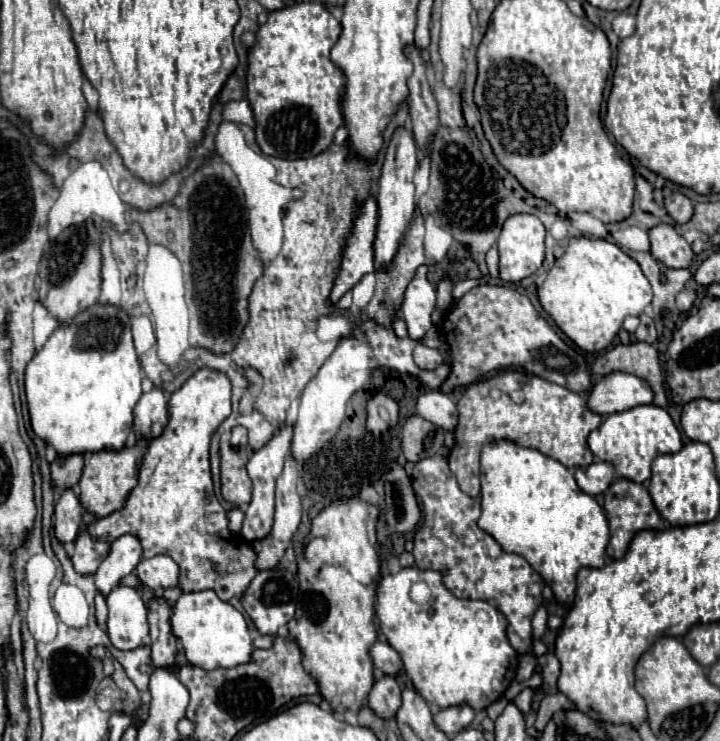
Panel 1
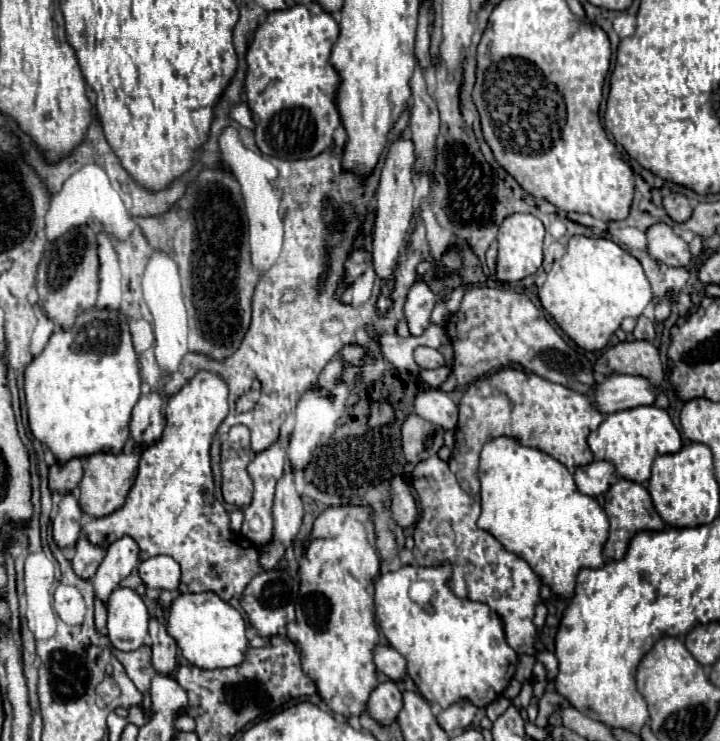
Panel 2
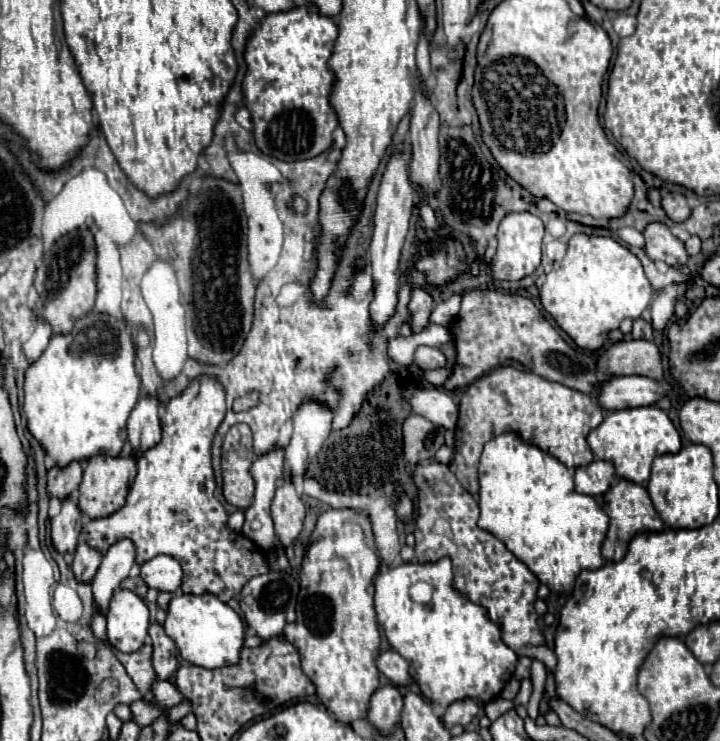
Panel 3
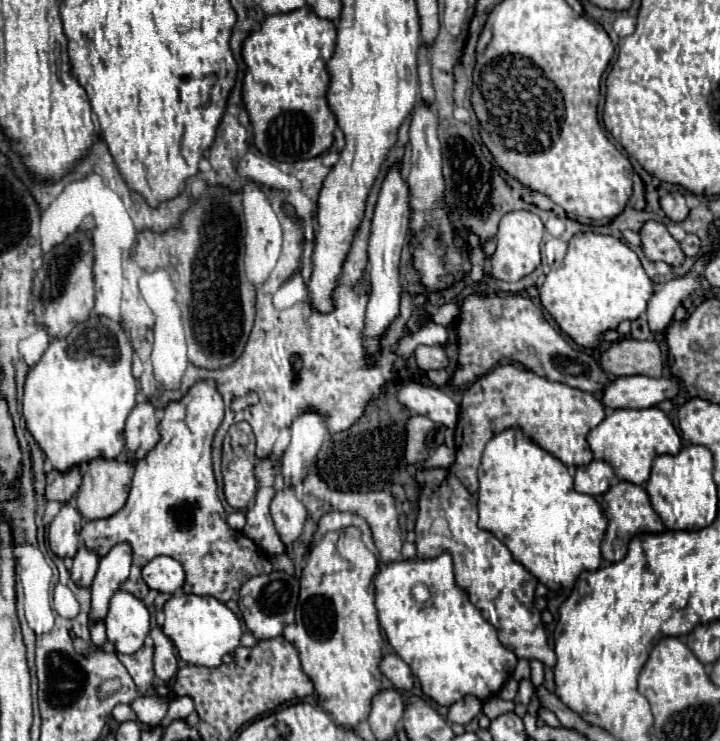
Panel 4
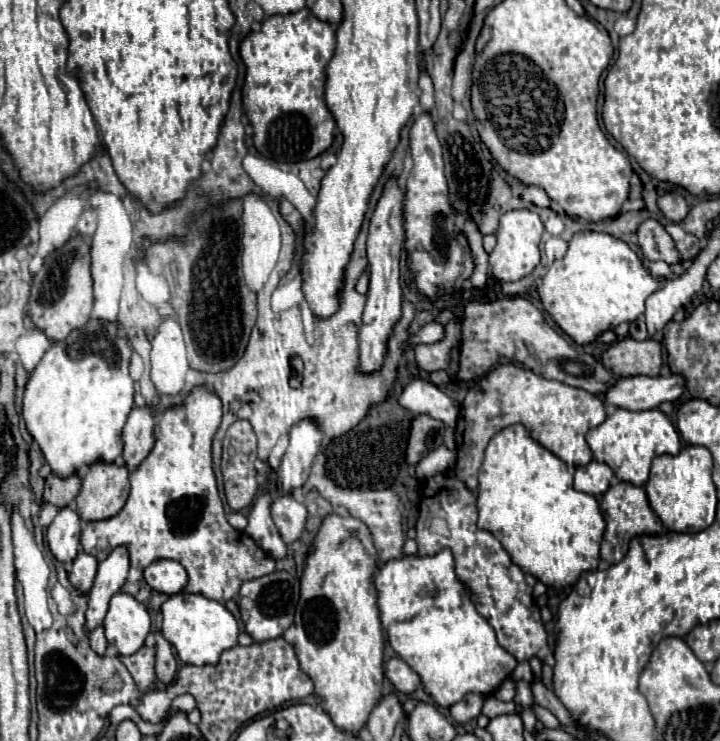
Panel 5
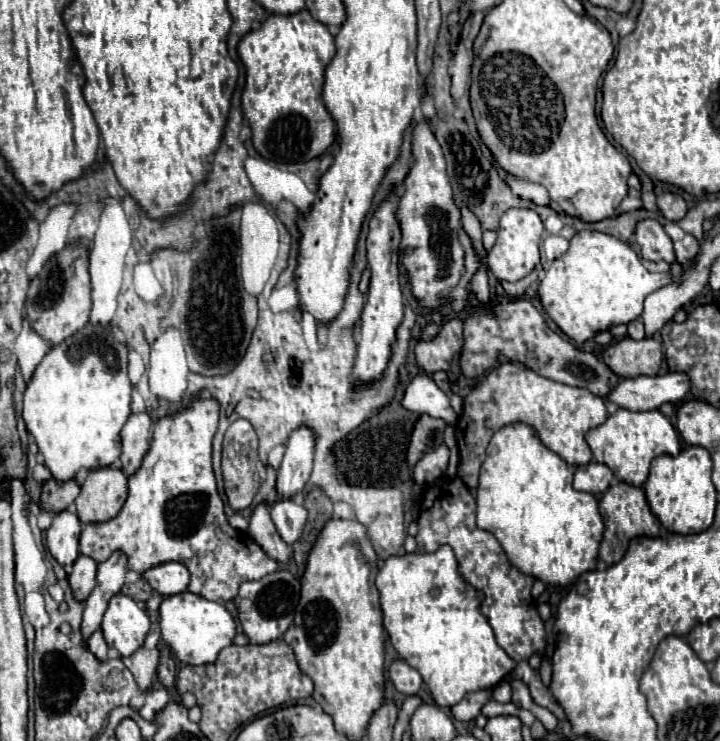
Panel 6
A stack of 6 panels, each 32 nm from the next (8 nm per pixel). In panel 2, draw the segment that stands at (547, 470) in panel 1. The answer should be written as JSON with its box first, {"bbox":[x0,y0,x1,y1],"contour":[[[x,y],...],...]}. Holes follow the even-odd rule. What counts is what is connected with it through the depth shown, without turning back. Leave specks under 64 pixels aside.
{"bbox":[478,438,608,600],"contour":[[[494,438],[484,444],[484,450],[480,454],[480,484],[482,514],[478,518],[478,526],[490,532],[496,540],[500,540],[500,544],[508,552],[524,558],[556,596],[564,600],[570,600],[574,596],[576,574],[580,568],[604,566],[602,552],[608,540],[608,516],[592,496],[578,492],[574,476],[564,464],[560,464],[552,456],[536,448],[520,446],[514,438]]]}

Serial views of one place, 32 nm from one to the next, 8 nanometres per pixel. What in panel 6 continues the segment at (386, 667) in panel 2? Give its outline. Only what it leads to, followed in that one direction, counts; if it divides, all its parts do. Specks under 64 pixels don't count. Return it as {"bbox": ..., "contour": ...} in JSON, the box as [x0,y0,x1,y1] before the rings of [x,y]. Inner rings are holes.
{"bbox":[388,660,422,696],"contour":[[[394,660],[388,668],[388,676],[390,676],[392,684],[396,686],[396,690],[406,694],[406,696],[416,694],[420,684],[422,684],[420,674],[414,668],[410,668],[404,660]]]}

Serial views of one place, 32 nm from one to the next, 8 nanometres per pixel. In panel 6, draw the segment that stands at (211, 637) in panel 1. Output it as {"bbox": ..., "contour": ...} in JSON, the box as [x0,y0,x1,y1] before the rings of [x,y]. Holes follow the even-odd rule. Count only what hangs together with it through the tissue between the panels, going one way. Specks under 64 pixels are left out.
{"bbox":[160,592,236,666],"contour":[[[180,592],[180,594],[168,596],[162,602],[160,632],[162,632],[162,640],[172,648],[172,652],[182,664],[202,666],[202,664],[214,664],[220,650],[234,644],[236,622],[222,604],[206,600],[200,594]]]}

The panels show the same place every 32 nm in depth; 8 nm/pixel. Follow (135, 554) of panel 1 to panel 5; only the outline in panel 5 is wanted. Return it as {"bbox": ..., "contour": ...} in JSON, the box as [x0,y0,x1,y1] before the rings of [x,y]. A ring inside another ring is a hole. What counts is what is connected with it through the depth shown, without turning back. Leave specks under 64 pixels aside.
{"bbox":[86,546,128,630],"contour":[[[118,546],[114,548],[106,560],[98,564],[98,574],[94,580],[94,586],[90,590],[88,600],[88,612],[86,612],[86,630],[94,630],[102,624],[110,598],[122,588],[122,584],[128,578],[128,548]]]}

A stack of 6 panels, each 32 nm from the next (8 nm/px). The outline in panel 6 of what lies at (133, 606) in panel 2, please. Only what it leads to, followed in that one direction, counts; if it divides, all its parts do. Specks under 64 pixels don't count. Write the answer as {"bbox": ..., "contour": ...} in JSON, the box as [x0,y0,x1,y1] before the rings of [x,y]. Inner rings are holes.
{"bbox":[102,594,150,656],"contour":[[[126,594],[112,596],[102,620],[102,632],[108,646],[114,646],[120,656],[134,654],[150,630],[150,618],[144,604]]]}

